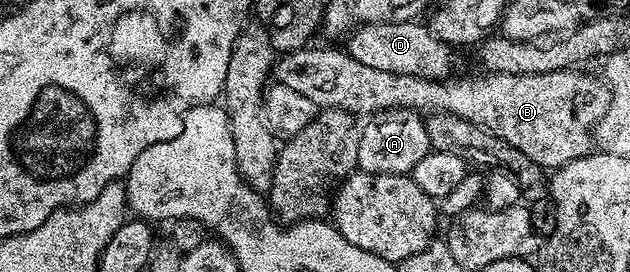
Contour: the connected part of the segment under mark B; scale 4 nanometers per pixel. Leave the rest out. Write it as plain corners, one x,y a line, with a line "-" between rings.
312,48
283,54
275,62
274,77
279,84
306,95
320,109
341,109
357,115
381,113
384,109
428,109
429,114
456,115
510,143
510,147
534,159
544,171
561,169
566,163
593,152
596,124
606,115
612,98
599,76
591,77
575,68
530,75
494,73
431,81
412,75
394,75
394,71
378,71
366,63
358,63
343,48

